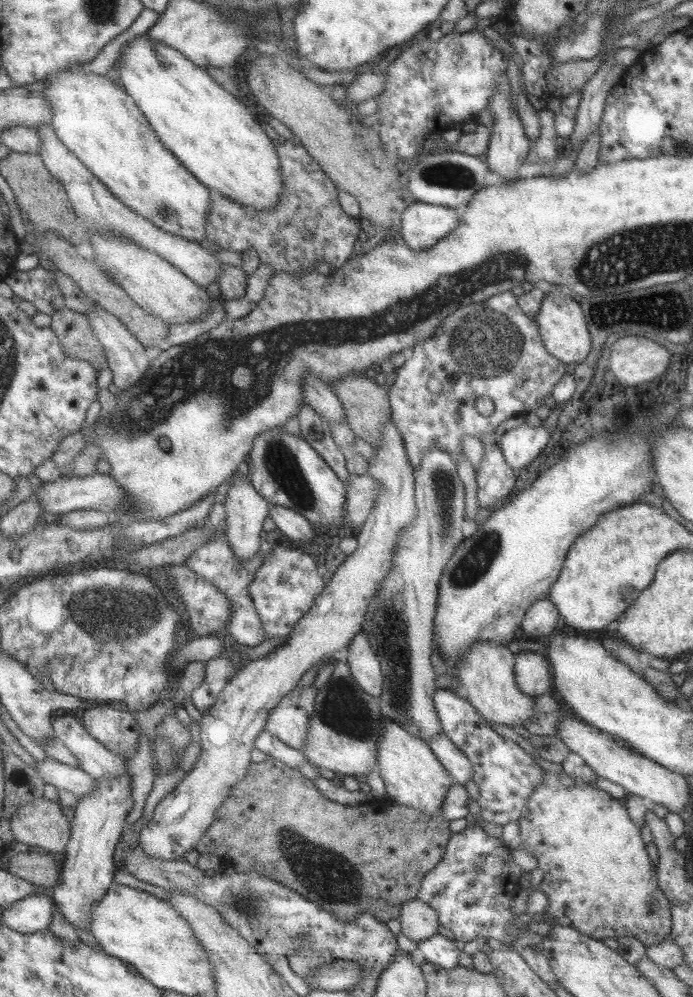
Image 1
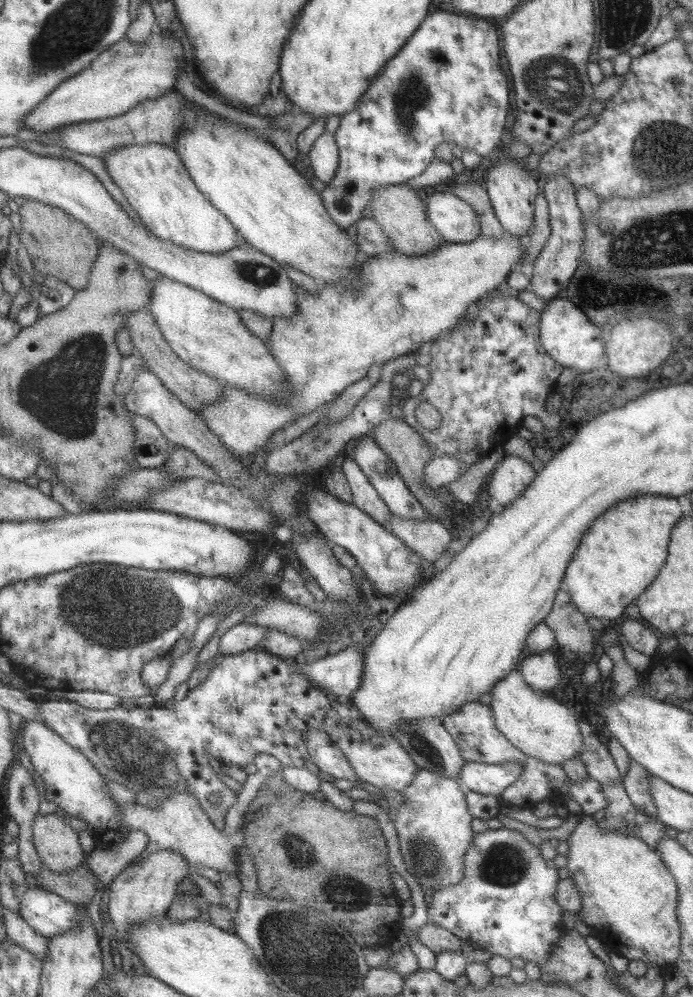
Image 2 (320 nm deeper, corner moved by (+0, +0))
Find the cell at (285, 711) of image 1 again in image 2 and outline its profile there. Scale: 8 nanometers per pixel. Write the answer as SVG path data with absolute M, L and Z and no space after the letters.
M323 729L305 731L305 743L310 760L319 771L333 776L336 780L349 780L355 787L359 787L360 778L345 758L343 751L331 741Z

